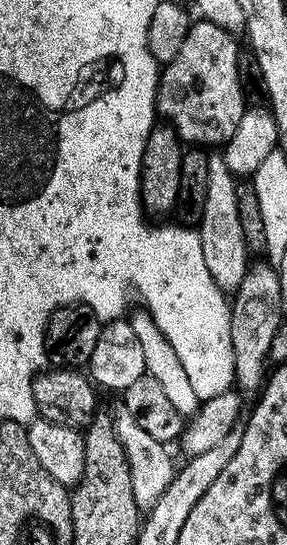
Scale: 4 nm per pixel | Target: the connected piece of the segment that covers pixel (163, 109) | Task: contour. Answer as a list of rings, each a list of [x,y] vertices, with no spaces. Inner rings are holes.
[[[201,18],[197,21],[190,23],[189,33],[187,39],[183,41],[183,47],[179,49],[179,54],[175,54],[175,58],[169,64],[164,65],[160,69],[159,79],[157,81],[157,112],[162,116],[164,123],[170,124],[173,129],[177,131],[178,138],[181,139],[186,145],[189,146],[210,146],[209,144],[217,144],[223,146],[231,138],[231,134],[235,134],[235,126],[239,126],[239,118],[243,118],[247,101],[245,96],[241,93],[241,76],[237,73],[237,39],[238,37],[232,32],[228,32],[223,26],[217,26],[210,20]]]

